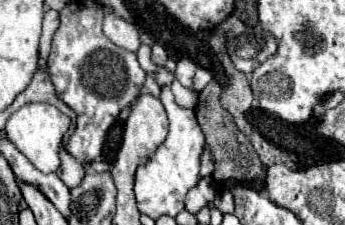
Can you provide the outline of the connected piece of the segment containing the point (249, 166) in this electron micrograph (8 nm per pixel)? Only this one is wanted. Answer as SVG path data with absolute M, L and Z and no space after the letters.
M211 80L199 92L199 104L197 104L197 122L199 122L199 126L201 126L203 134L205 134L207 144L213 148L213 162L215 162L213 180L215 182L253 180L263 172L263 164L257 158L257 152L253 150L251 142L237 130L233 116L219 104L219 96L221 96L221 86L217 84L217 80Z

